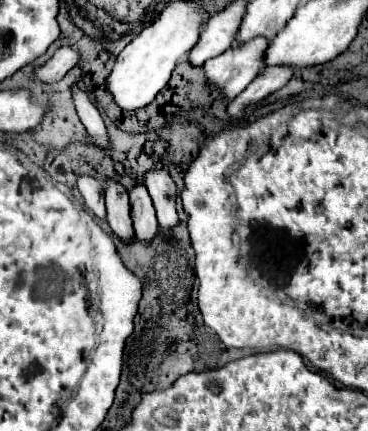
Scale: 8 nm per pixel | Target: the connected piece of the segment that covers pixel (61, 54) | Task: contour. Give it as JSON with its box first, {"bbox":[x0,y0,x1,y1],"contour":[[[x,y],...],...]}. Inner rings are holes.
{"bbox":[35,45,81,83],"contour":[[[65,45],[65,47],[61,47],[61,49],[57,49],[55,55],[53,55],[43,67],[39,67],[39,69],[35,71],[35,77],[37,77],[39,81],[43,81],[43,83],[55,83],[55,81],[59,81],[71,67],[75,67],[75,65],[79,63],[79,59],[81,59],[81,55],[79,55],[73,47]]]}

